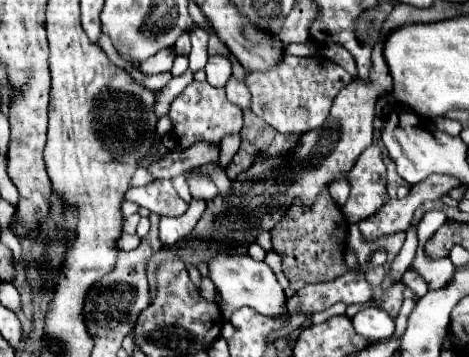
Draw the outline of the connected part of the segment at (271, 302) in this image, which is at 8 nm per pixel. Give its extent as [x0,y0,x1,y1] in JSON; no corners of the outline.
[208,251,286,319]

